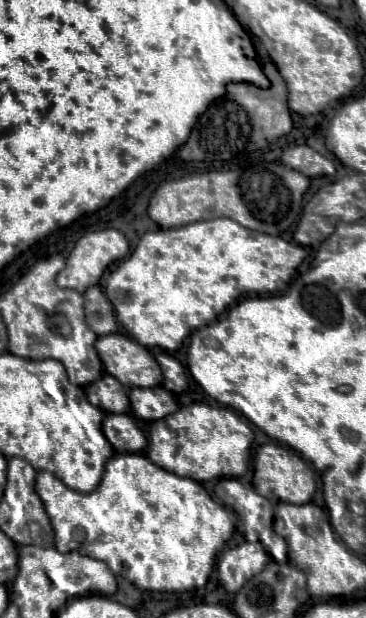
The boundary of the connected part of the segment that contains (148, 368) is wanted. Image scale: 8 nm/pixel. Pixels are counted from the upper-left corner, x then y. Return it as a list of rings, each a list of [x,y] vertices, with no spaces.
[[[126,335],[98,337],[96,351],[104,369],[126,387],[156,387],[162,383],[162,371],[150,351]]]

